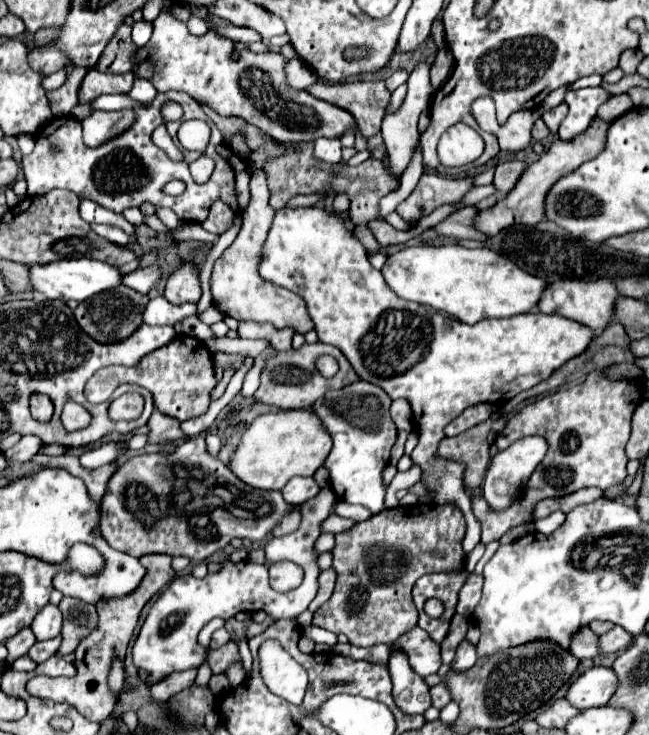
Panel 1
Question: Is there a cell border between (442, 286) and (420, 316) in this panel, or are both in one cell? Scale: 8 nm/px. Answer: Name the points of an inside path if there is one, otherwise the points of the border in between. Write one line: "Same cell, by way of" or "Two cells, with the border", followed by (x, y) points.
Two cells, with the border (383, 275), (388, 287), (400, 299), (431, 307), (433, 310), (444, 312), (468, 325), (474, 325), (474, 323), (479, 323), (486, 319)

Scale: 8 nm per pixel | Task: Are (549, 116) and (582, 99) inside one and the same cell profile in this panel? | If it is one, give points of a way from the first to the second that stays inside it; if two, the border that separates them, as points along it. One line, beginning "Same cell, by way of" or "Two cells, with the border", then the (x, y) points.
Two cells, with the border (557, 134), (557, 132), (559, 131), (560, 123), (562, 123), (564, 117), (566, 117), (569, 111), (568, 104), (565, 102)

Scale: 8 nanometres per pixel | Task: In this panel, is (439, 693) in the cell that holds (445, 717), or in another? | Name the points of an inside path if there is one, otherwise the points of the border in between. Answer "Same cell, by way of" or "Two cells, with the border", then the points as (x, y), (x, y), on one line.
Two cells, with the border (440, 710), (446, 707), (448, 703), (451, 703), (452, 700)

